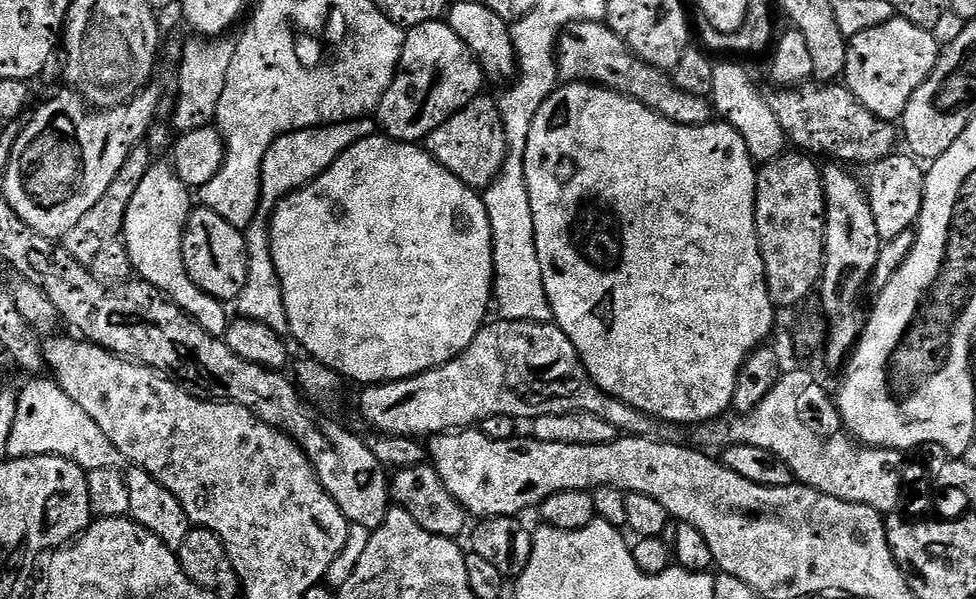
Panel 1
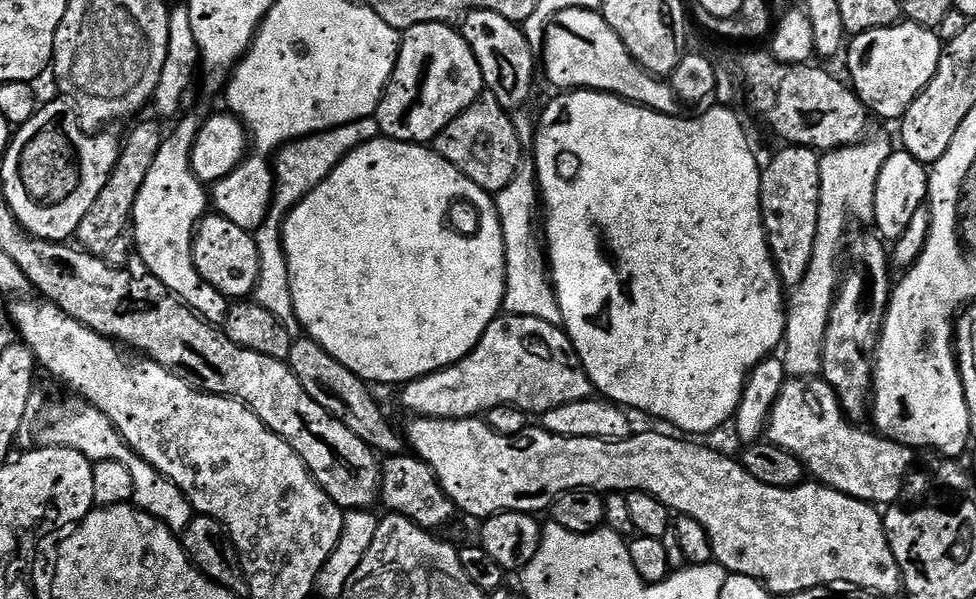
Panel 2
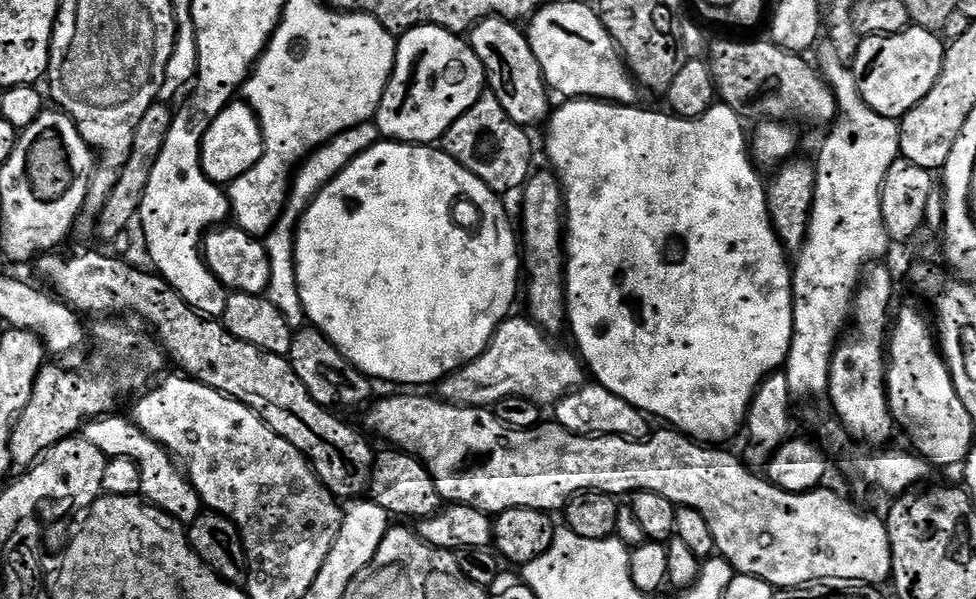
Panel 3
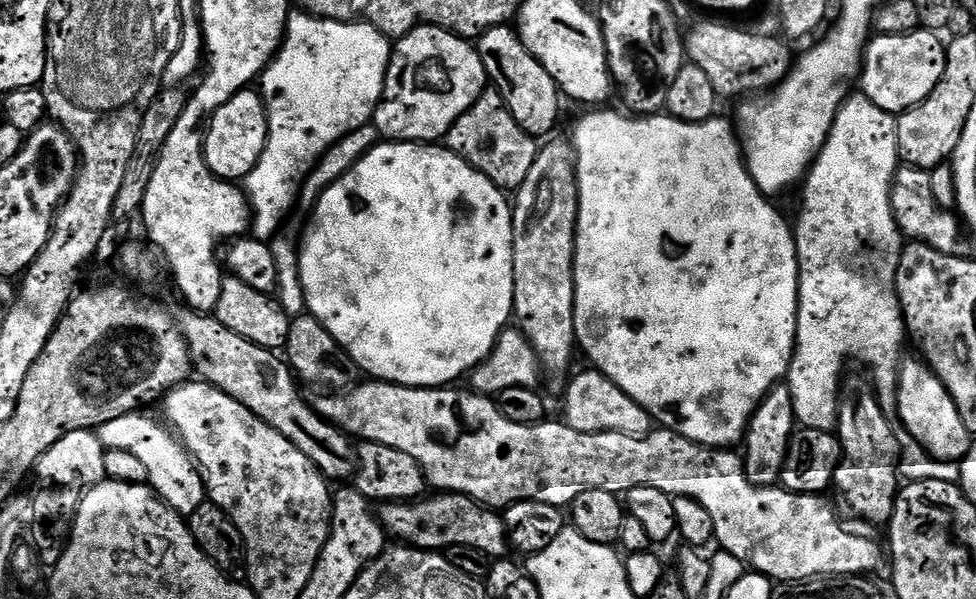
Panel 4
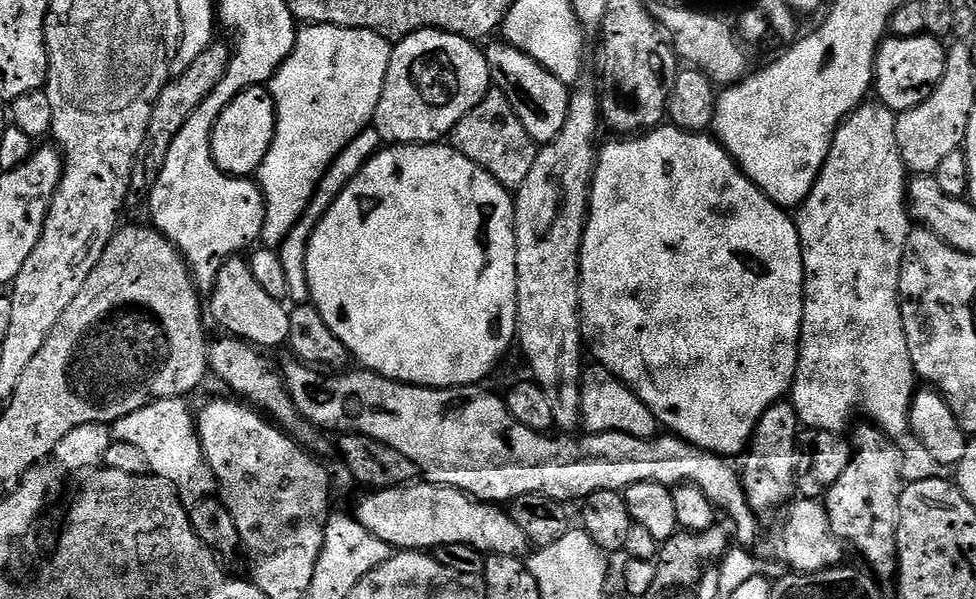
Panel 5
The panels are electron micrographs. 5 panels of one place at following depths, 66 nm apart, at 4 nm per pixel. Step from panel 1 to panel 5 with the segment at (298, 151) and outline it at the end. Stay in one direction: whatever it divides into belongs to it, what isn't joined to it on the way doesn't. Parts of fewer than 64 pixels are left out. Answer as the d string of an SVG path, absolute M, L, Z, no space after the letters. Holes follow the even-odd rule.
M369 126L365 128L362 134L358 134L358 138L354 138L354 142L350 142L350 146L346 146L342 150L342 154L338 154L334 158L334 162L326 170L322 182L318 182L314 198L310 198L310 206L306 206L302 218L295 220L291 227L287 229L288 234L280 244L278 251L282 258L282 266L286 269L286 283L290 286L290 297L293 301L304 302L309 299L307 278L308 243L318 226L318 222L322 222L326 210L330 210L332 201L338 198L338 194L342 194L344 187L360 173L362 166L366 166L366 162L370 162L370 158L374 158L377 152L381 151L381 148L382 141L380 135L376 133L375 127Z

